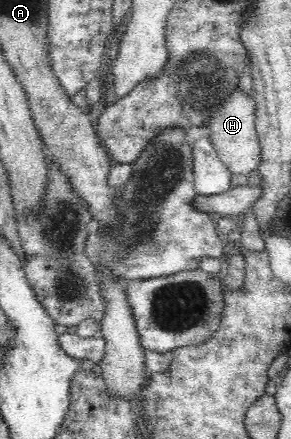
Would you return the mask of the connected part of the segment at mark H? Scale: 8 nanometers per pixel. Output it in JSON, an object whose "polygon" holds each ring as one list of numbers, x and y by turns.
{"polygon":[[241,89,231,92,223,104,216,106,207,120,212,146,232,175,247,175,260,165,260,142,256,133,256,102]]}

